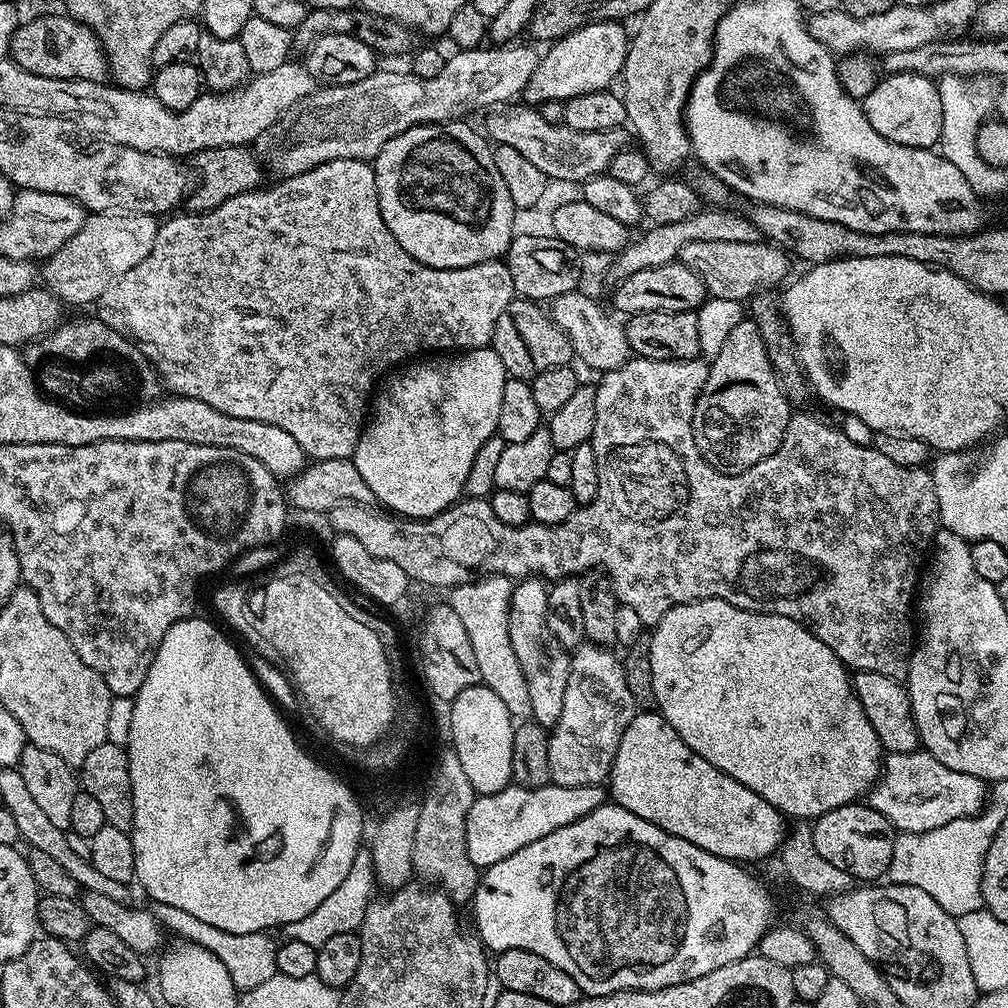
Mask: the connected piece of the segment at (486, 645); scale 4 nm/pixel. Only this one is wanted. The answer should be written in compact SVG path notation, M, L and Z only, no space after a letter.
M481 575L466 584L458 584L450 592L450 603L454 614L466 626L470 646L474 646L474 662L478 662L480 679L487 688L498 694L498 699L510 710L513 721L532 720L530 690L526 687L526 674L518 666L514 646L510 646L510 602L514 584L507 576Z

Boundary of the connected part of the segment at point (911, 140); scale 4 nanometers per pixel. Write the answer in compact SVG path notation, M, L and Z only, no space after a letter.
M912 72L885 75L862 101L862 107L866 118L870 118L870 126L874 126L874 130L878 130L882 138L890 138L890 142L931 149L935 149L940 143L942 101L935 79L915 76Z

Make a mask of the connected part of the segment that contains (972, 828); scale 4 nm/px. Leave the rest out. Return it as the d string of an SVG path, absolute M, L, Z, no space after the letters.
M981 812L978 816L958 818L925 832L902 832L894 842L894 858L890 858L886 876L893 884L918 886L942 906L942 910L959 918L962 914L978 912L984 908L982 898L982 870L990 842L995 834L988 815Z

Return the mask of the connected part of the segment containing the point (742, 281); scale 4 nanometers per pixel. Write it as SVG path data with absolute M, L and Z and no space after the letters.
M690 242L681 250L678 257L679 263L685 264L694 270L704 280L706 292L709 297L730 298L731 300L747 301L761 290L771 289L771 284L776 284L788 272L790 256L785 249L771 242Z

